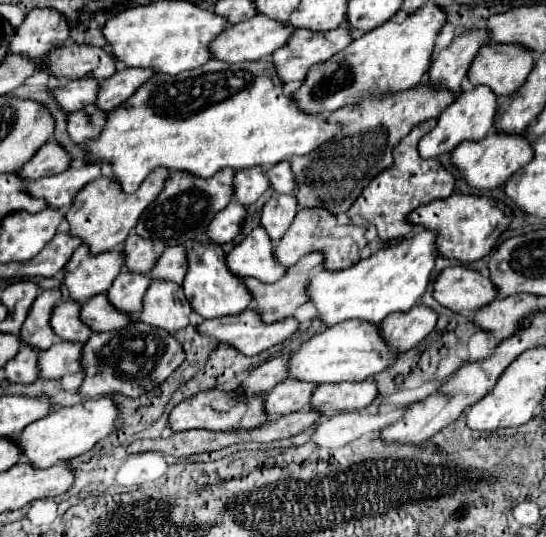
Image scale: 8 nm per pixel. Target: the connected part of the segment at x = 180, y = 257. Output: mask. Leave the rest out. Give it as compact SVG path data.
M170 246L160 254L160 258L152 270L152 276L180 284L180 278L184 278L186 272L188 272L186 248L184 246Z

